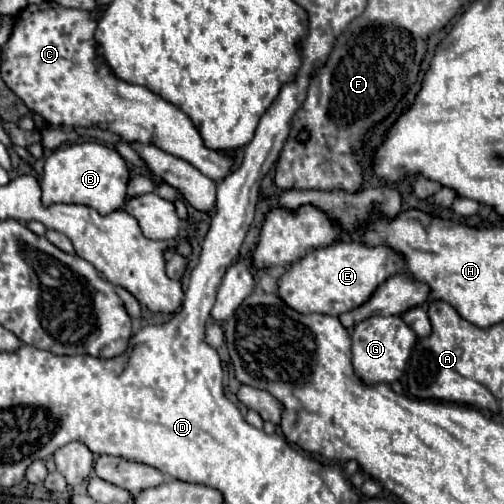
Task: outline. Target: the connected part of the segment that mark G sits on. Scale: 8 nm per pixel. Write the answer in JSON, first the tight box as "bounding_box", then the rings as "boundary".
{"bounding_box":[352,315,416,385],"boundary":[[[374,315],[360,321],[352,333],[352,365],[358,379],[362,379],[362,383],[366,385],[394,383],[404,373],[414,343],[416,343],[414,331],[398,315],[392,317]]]}

